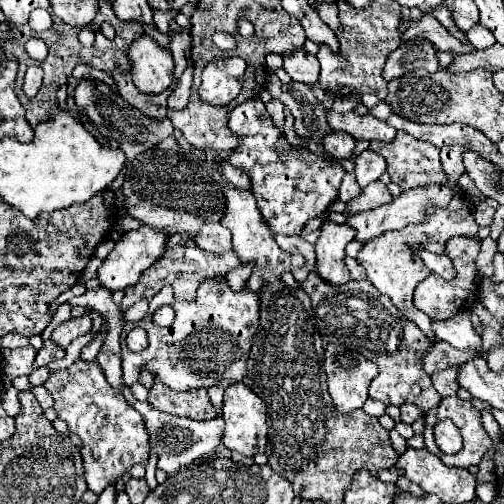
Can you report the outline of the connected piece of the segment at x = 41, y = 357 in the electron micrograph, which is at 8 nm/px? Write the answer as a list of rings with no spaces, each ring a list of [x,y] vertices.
[[[47,339],[41,347],[41,351],[37,351],[33,367],[43,367],[43,365],[49,365],[51,361],[63,359],[63,357],[65,357],[65,351],[55,351],[55,343],[51,343],[51,339]]]

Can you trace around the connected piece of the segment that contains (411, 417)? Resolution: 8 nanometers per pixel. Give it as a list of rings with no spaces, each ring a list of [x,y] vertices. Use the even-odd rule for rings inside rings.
[[[401,405],[401,421],[413,423],[413,421],[417,421],[421,417],[423,417],[423,413],[415,405]]]

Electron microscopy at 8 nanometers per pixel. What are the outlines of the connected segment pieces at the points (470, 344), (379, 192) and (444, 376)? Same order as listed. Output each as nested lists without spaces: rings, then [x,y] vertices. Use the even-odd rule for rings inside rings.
[[[461,311],[459,315],[447,321],[433,321],[433,333],[437,339],[451,343],[455,349],[463,349],[463,351],[475,349],[483,353],[483,347],[481,347],[483,339],[475,331],[469,319],[469,311]]]
[[[375,181],[375,183],[369,183],[363,189],[363,193],[357,199],[349,201],[347,205],[349,205],[349,213],[359,213],[359,211],[369,211],[375,207],[381,207],[383,203],[389,203],[391,199],[393,197],[391,197],[387,185],[381,181]]]
[[[449,367],[443,371],[435,371],[435,375],[431,375],[435,389],[439,391],[439,395],[457,395],[459,383],[457,383],[457,369]]]

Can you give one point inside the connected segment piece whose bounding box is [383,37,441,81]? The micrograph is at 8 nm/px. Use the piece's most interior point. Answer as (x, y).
(410, 55)

